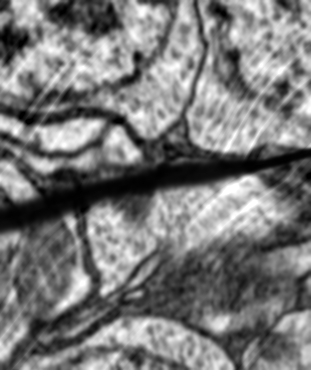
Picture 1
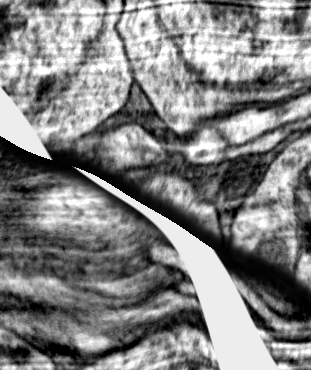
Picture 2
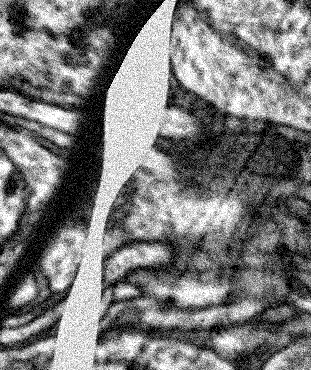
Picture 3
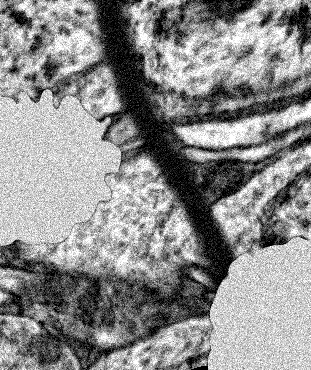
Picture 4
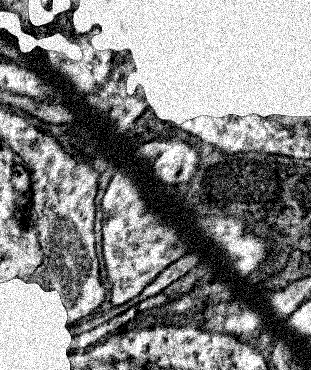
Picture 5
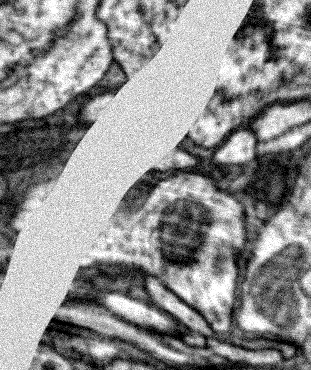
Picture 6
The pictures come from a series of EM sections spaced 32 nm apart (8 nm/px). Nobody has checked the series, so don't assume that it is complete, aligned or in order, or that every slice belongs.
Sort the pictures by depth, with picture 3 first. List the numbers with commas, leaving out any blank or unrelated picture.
3, 6, 2, 5, 1, 4

